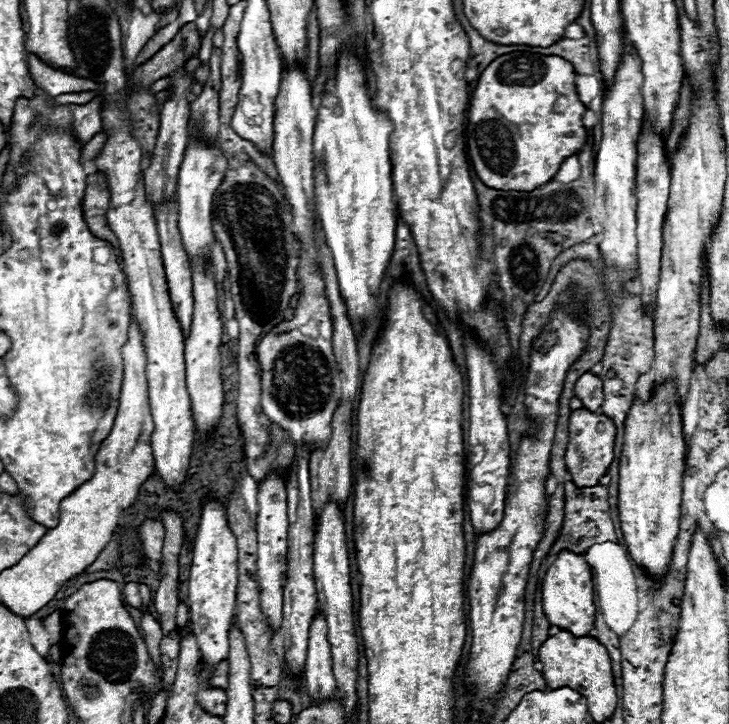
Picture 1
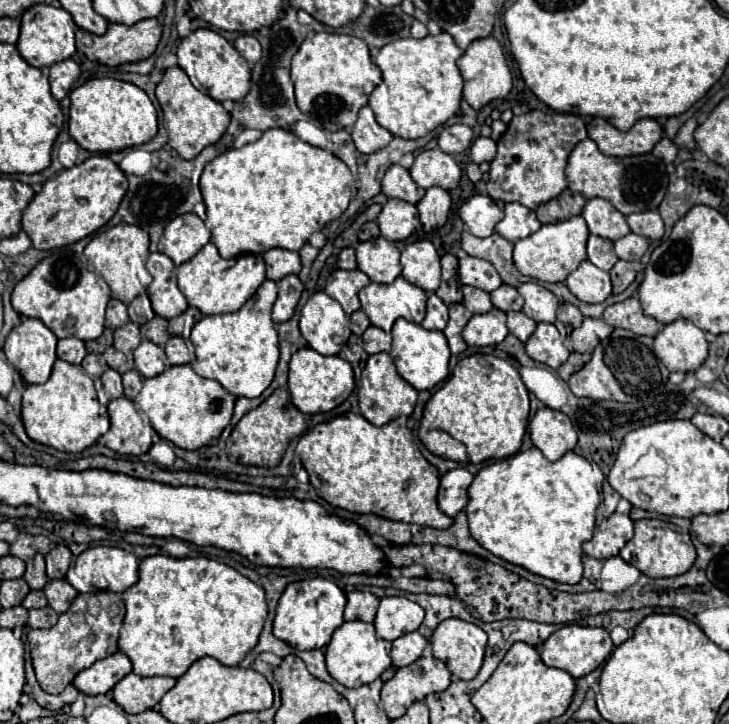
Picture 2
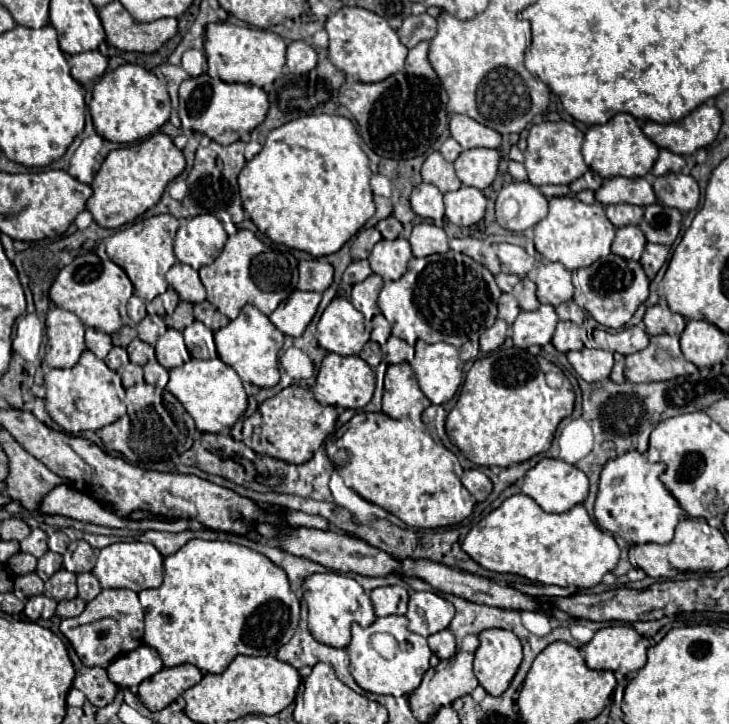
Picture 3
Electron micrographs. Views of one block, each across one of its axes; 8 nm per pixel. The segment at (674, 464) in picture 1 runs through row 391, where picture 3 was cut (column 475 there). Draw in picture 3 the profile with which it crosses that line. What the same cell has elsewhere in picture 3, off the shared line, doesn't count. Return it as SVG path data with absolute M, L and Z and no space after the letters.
M502 628L484 630L478 638L480 648L474 658L474 674L488 694L500 696L522 662L522 644L516 634Z

